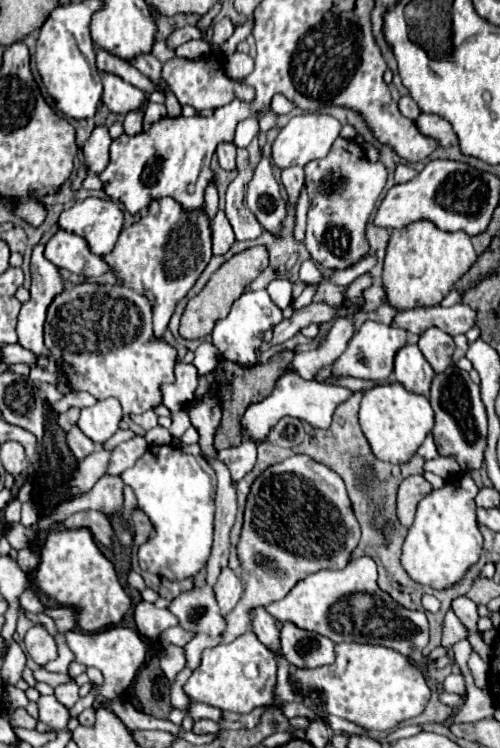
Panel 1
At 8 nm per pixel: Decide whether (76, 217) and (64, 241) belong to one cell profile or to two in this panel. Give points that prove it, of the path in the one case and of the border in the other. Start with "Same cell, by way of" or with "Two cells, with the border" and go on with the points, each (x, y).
Two cells, with the border (60, 229), (82, 236), (82, 238), (86, 239), (90, 250), (102, 257)

